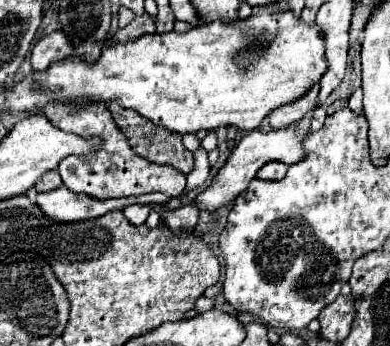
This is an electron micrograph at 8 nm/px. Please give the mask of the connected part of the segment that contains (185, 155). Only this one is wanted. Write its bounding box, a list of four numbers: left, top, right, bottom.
[107,105,193,175]

